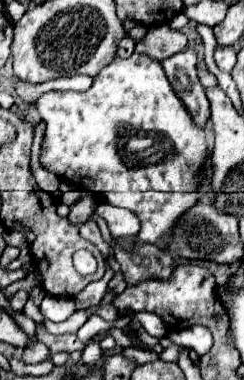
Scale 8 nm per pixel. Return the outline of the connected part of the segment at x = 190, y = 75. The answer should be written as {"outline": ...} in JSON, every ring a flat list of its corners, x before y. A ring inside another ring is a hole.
{"outline":[[182,50,166,60,162,60,162,68,180,96,184,106,194,116,194,122,204,126,210,120,210,102,206,98,204,86,198,78,198,62,194,50]]}

